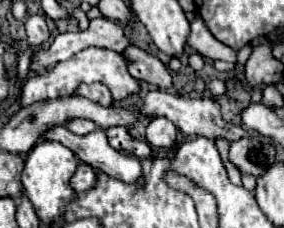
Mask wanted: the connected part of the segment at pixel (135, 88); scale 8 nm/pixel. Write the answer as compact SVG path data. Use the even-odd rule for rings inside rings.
M87 47L81 49L79 53L75 53L69 61L57 63L55 67L47 69L43 75L31 77L25 85L23 85L23 95L21 95L21 105L31 105L35 101L45 101L45 99L59 99L59 97L69 97L77 91L77 87L81 83L103 83L109 87L111 95L115 101L127 99L131 95L139 93L139 81L133 79L127 71L127 61L121 53L117 51L109 51L109 49L99 49L99 47Z

